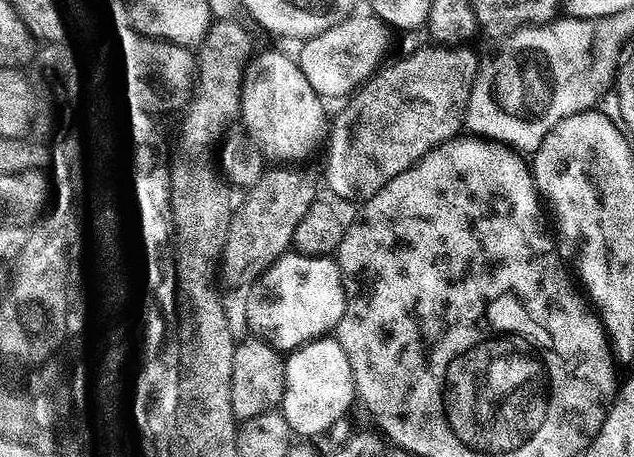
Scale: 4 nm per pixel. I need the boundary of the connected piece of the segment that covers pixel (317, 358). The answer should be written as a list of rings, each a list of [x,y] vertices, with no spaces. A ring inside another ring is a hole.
[[[335,337],[315,339],[291,352],[284,360],[284,401],[282,410],[290,421],[293,436],[312,437],[328,431],[357,402],[356,382],[346,349]]]

